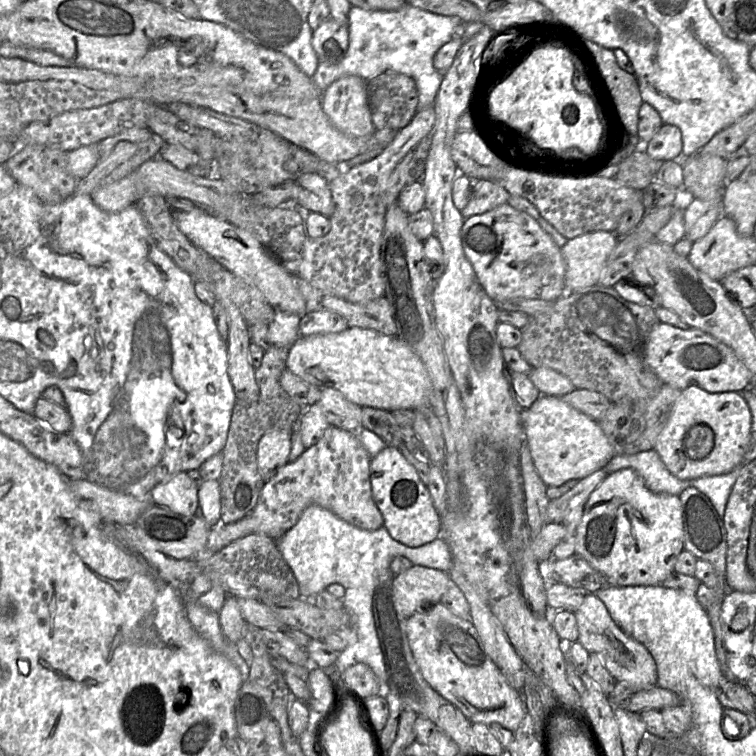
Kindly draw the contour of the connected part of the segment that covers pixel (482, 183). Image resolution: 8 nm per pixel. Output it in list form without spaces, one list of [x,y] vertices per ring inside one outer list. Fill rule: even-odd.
[[[473,180],[473,192],[461,210],[464,218],[482,214],[507,203],[510,194],[501,185],[489,180]]]

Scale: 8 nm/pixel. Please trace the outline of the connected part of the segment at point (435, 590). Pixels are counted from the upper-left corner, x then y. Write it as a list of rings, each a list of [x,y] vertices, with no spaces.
[[[412,565],[393,579],[395,605],[406,617],[424,612],[441,601],[450,580],[448,572]]]

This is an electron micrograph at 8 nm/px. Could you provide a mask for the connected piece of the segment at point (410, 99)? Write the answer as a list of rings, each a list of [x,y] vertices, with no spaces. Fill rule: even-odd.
[[[386,72],[366,80],[370,116],[375,129],[401,130],[408,125],[418,106],[418,91],[414,80],[404,74]]]

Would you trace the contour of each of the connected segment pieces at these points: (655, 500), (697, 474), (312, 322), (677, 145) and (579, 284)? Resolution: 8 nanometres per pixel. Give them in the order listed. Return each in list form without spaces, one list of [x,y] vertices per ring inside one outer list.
[[[633,469],[608,474],[589,496],[576,529],[576,552],[605,575],[609,586],[662,585],[675,571],[678,555],[684,550],[684,524],[679,496],[649,490]]]
[[[697,385],[682,390],[654,449],[681,480],[726,474],[739,466],[751,447],[752,415],[740,392],[708,392]]]
[[[317,309],[302,315],[299,332],[302,337],[307,337],[316,334],[340,333],[348,327],[347,321],[338,313]]]
[[[663,124],[653,138],[642,148],[653,159],[667,161],[682,156],[682,134],[678,127]]]
[[[593,231],[567,240],[561,247],[565,265],[566,293],[598,284],[606,260],[617,242],[617,235],[609,231]]]

